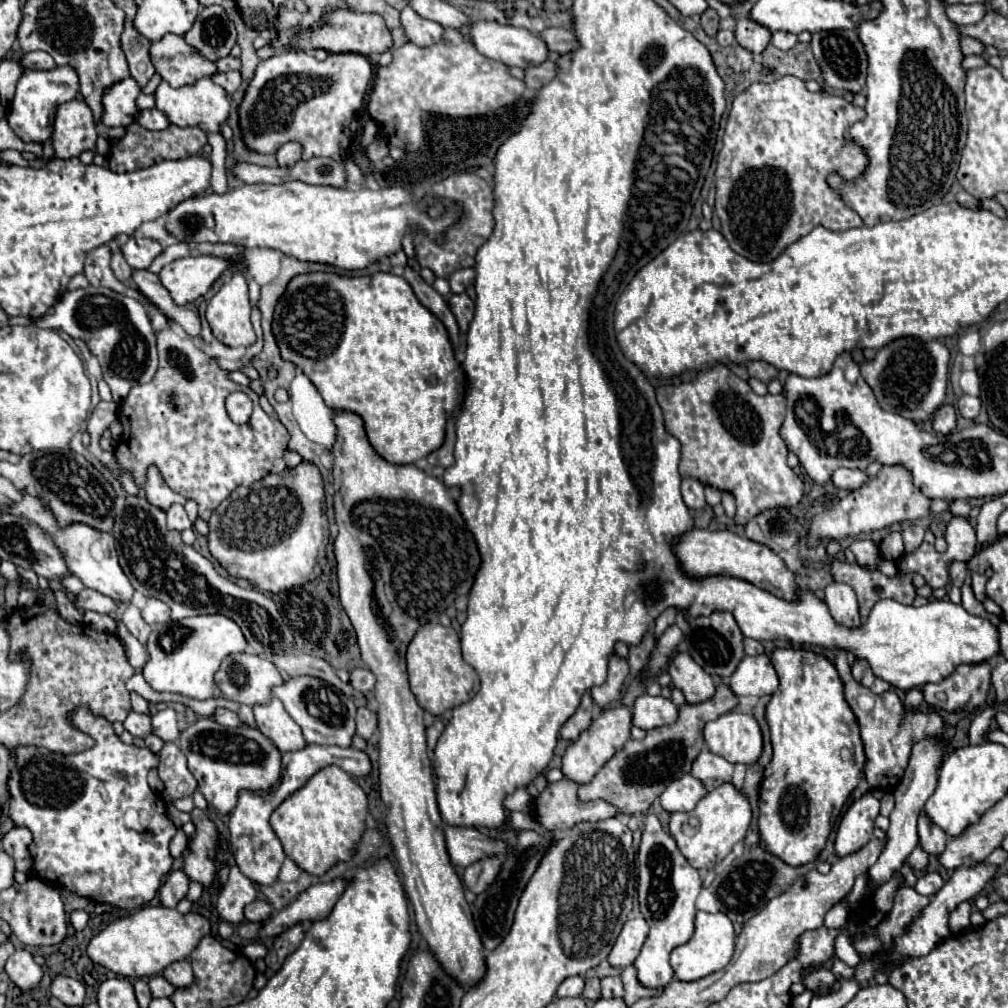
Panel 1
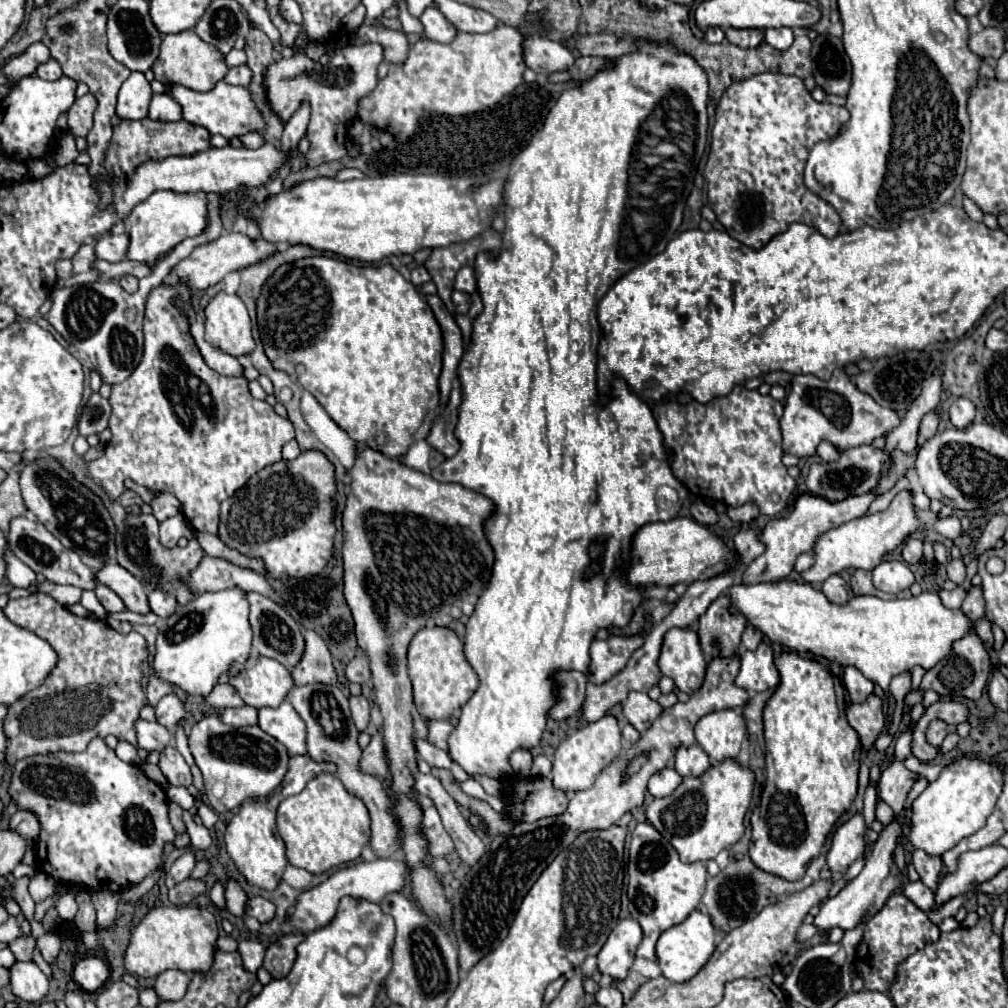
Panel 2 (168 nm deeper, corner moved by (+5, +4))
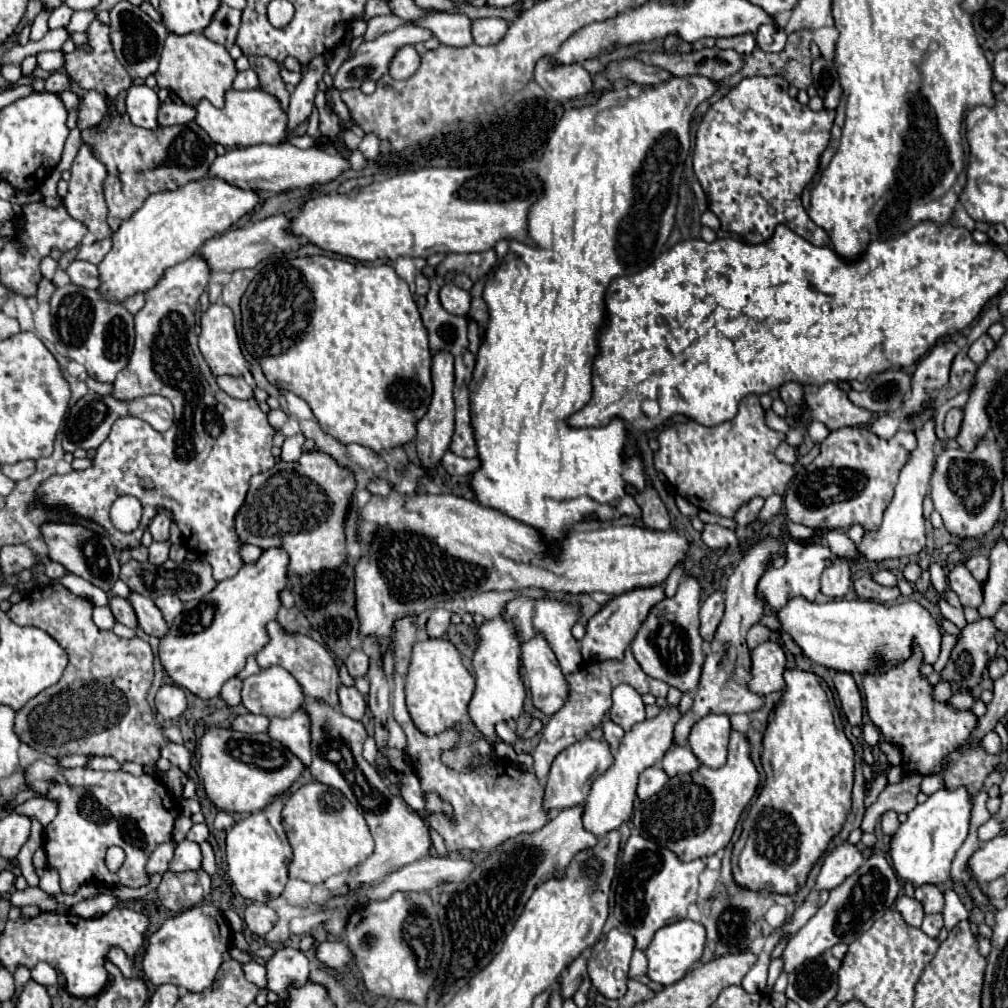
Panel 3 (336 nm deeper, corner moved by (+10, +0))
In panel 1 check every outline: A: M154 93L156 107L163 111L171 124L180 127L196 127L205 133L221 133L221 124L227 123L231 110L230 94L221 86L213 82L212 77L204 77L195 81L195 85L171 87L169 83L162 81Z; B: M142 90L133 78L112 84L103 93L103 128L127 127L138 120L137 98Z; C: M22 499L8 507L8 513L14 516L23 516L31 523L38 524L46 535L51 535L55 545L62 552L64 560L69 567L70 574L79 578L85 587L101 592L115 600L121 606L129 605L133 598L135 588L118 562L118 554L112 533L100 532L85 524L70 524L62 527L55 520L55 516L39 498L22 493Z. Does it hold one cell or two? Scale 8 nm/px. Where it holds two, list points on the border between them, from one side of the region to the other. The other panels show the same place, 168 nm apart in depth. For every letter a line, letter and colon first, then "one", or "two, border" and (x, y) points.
A: one
B: one
C: one

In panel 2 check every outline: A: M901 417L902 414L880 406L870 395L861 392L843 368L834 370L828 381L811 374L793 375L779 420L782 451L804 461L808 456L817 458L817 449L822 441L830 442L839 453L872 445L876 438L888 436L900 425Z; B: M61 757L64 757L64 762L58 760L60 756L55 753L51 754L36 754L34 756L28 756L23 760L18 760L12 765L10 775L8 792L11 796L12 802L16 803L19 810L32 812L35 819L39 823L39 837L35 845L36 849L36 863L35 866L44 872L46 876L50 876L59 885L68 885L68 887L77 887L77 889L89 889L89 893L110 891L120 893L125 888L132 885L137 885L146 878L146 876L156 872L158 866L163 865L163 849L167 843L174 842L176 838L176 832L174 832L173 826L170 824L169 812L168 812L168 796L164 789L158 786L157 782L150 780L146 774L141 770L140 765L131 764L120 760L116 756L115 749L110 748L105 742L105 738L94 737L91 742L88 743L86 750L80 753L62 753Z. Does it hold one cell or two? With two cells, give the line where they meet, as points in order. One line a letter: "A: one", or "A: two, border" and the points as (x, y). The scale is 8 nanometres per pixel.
A: one
B: one

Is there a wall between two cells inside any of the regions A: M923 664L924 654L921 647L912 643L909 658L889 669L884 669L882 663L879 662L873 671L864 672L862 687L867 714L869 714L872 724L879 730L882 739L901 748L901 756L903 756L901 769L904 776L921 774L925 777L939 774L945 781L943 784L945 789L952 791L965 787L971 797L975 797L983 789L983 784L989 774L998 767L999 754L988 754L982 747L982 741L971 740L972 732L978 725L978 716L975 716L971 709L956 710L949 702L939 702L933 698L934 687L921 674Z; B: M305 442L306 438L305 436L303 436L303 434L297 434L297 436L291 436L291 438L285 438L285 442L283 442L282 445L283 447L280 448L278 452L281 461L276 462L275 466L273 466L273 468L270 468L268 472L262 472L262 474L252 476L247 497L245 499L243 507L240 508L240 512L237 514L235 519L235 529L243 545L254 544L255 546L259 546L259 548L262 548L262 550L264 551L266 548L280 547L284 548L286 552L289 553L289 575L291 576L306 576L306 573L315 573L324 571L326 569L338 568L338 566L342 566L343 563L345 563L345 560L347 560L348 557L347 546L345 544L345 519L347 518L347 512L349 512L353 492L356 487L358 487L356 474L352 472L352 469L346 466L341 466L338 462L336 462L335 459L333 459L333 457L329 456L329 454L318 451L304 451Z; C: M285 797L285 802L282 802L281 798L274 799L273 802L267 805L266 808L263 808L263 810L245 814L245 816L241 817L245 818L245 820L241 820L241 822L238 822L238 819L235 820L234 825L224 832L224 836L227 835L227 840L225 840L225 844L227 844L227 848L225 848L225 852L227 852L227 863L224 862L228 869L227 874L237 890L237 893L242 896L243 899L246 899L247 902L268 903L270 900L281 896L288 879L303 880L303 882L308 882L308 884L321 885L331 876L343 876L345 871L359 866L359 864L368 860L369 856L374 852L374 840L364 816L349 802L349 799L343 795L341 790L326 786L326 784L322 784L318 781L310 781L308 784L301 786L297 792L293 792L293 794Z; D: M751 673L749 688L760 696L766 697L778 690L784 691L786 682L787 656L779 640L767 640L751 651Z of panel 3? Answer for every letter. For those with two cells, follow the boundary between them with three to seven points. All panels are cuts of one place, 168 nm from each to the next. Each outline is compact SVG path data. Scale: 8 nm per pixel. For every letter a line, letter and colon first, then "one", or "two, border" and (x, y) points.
A: one
B: two, border (304, 451), (295, 461), (281, 461)
C: two, border (283, 802), (280, 811), (281, 824), (292, 848), (292, 857), (287, 866), (288, 878)
D: one

